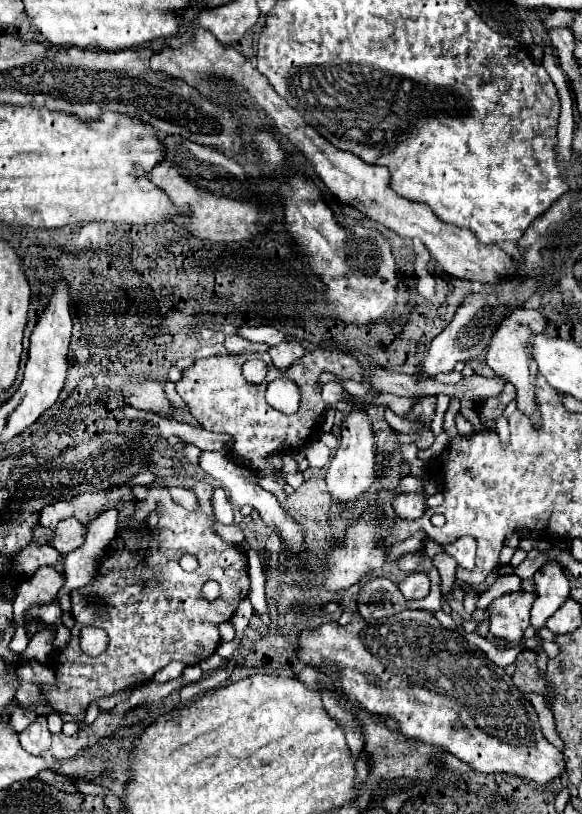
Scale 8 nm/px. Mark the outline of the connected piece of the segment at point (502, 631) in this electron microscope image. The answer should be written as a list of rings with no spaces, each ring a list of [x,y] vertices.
[[[512,592],[496,598],[488,606],[490,616],[490,634],[510,642],[518,642],[524,636],[524,630],[530,626],[530,606],[534,594],[530,592]]]

